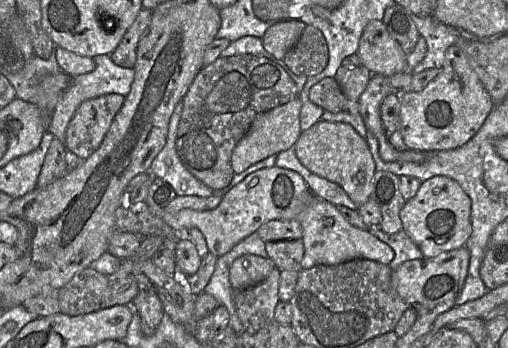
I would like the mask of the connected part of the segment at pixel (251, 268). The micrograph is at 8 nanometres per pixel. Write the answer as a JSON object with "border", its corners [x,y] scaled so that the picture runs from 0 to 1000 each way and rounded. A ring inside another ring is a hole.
{"border":[[[480,730],[463,744],[451,770],[451,805],[461,833],[478,833],[518,807],[543,767],[530,741]]]}

